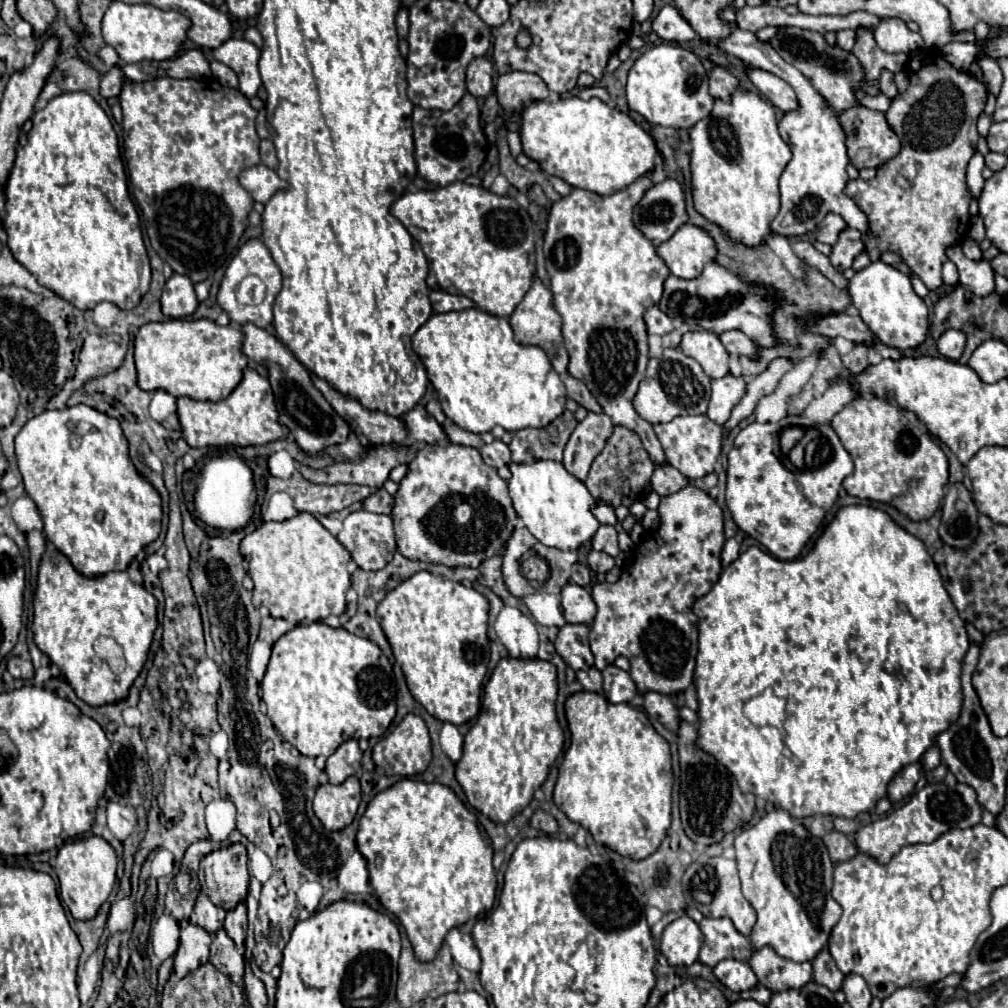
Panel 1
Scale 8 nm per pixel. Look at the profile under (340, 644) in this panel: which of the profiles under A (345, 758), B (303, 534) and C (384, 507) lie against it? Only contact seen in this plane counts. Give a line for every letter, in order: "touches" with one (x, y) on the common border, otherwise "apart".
A: touches (342, 743)
B: touches (306, 623)
C: apart

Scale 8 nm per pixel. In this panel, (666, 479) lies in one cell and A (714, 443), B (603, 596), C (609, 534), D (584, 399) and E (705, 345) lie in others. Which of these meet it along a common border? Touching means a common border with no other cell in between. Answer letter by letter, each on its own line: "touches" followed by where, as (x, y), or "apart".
A: touches (678, 470)
B: touches (676, 491)
C: apart
D: apart
E: apart

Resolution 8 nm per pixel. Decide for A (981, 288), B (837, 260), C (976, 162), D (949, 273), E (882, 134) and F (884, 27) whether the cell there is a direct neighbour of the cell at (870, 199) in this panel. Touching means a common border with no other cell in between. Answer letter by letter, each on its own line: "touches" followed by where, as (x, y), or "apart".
A: touches (947, 247)
B: touches (864, 242)
C: touches (965, 174)
D: touches (941, 273)
E: touches (898, 139)
F: touches (918, 51)

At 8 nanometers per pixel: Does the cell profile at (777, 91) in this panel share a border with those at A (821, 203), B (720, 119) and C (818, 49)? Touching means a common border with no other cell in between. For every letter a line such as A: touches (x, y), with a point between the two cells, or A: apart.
A: touches (784, 81)
B: touches (768, 99)
C: apart

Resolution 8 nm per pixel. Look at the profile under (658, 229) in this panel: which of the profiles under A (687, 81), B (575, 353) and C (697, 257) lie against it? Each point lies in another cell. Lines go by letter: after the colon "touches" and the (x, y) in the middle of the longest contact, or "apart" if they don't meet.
A: apart
B: touches (634, 222)
C: touches (672, 234)

